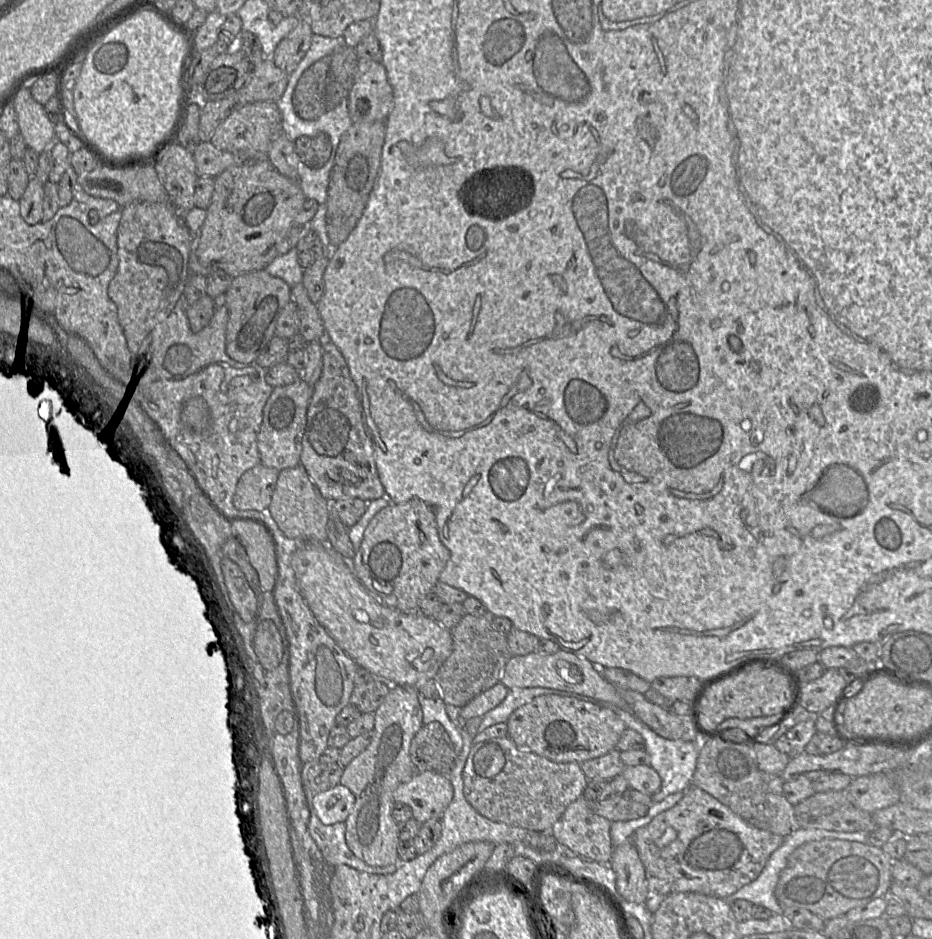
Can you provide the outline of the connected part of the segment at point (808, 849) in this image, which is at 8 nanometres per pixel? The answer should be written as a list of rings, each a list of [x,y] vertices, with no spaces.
[[[823,839],[796,848],[782,870],[775,896],[784,908],[804,908],[824,921],[846,914],[870,901],[887,897],[893,861],[879,847],[855,841]]]

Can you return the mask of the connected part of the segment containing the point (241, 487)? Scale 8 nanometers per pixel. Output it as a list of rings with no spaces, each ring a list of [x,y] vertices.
[[[261,463],[247,470],[237,483],[234,506],[239,510],[267,512],[279,472]]]

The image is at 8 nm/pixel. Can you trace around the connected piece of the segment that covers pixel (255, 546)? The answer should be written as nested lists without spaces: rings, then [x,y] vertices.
[[[238,521],[232,525],[232,533],[243,542],[247,542],[247,554],[250,566],[257,571],[260,590],[271,592],[275,575],[275,559],[270,539],[258,524]]]

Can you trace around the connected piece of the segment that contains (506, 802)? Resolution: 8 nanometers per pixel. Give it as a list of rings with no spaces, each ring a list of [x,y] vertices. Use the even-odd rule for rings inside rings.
[[[508,736],[473,744],[463,769],[464,796],[479,814],[529,831],[550,832],[567,807],[583,795],[587,783],[581,764],[558,763],[521,750]]]

